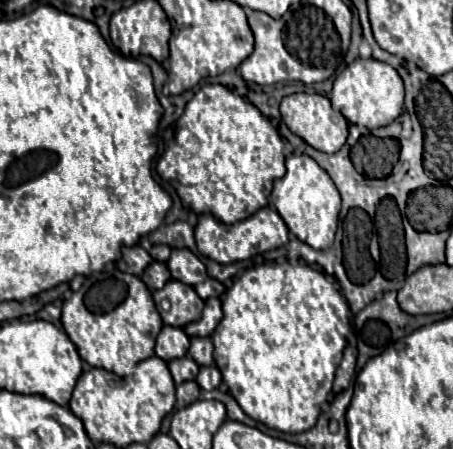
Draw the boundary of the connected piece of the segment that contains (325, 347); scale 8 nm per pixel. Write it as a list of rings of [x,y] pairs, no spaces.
[[[265,262],[243,270],[227,290],[223,300],[223,318],[211,334],[215,364],[243,412],[281,432],[305,432],[317,422],[321,404],[331,392],[335,370],[343,356],[345,338],[337,332],[335,324],[341,320],[350,326],[349,307],[341,292],[326,276],[309,266],[291,266],[289,262]]]

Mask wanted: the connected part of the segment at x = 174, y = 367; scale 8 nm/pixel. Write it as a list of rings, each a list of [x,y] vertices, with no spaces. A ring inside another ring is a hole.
[[[183,356],[181,360],[169,360],[167,364],[173,374],[175,384],[181,384],[185,380],[195,380],[195,376],[199,372],[199,364],[195,360],[191,360],[189,356]]]

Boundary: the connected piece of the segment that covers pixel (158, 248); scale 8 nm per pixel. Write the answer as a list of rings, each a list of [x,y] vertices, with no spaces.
[[[155,244],[155,246],[151,246],[149,254],[151,254],[153,260],[157,260],[157,262],[167,262],[167,260],[169,260],[169,254],[171,254],[171,248],[165,246],[165,244]]]

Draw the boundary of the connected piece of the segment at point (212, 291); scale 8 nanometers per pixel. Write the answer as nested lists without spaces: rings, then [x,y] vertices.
[[[208,278],[205,282],[197,284],[194,289],[201,299],[206,300],[210,297],[219,297],[226,288],[221,282]]]

